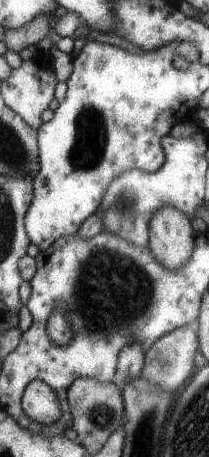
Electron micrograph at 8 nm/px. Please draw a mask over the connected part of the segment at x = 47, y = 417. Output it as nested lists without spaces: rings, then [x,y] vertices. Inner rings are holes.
[[[40,380],[30,382],[26,386],[22,409],[28,418],[42,424],[55,424],[62,415],[56,393]]]

